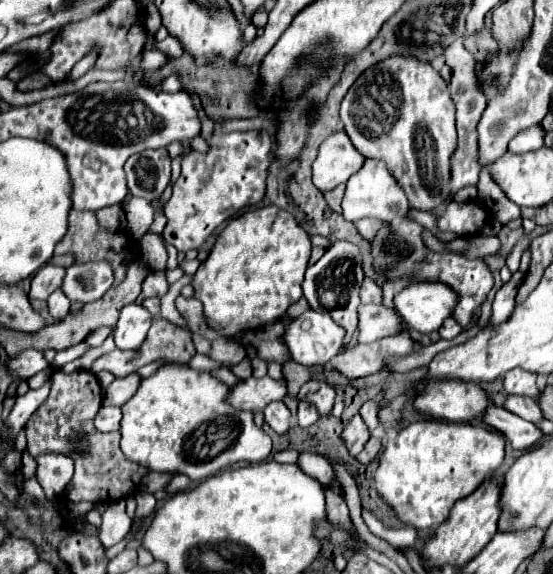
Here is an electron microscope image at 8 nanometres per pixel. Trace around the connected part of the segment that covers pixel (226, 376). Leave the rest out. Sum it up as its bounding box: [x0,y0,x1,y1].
[210,367,238,387]

